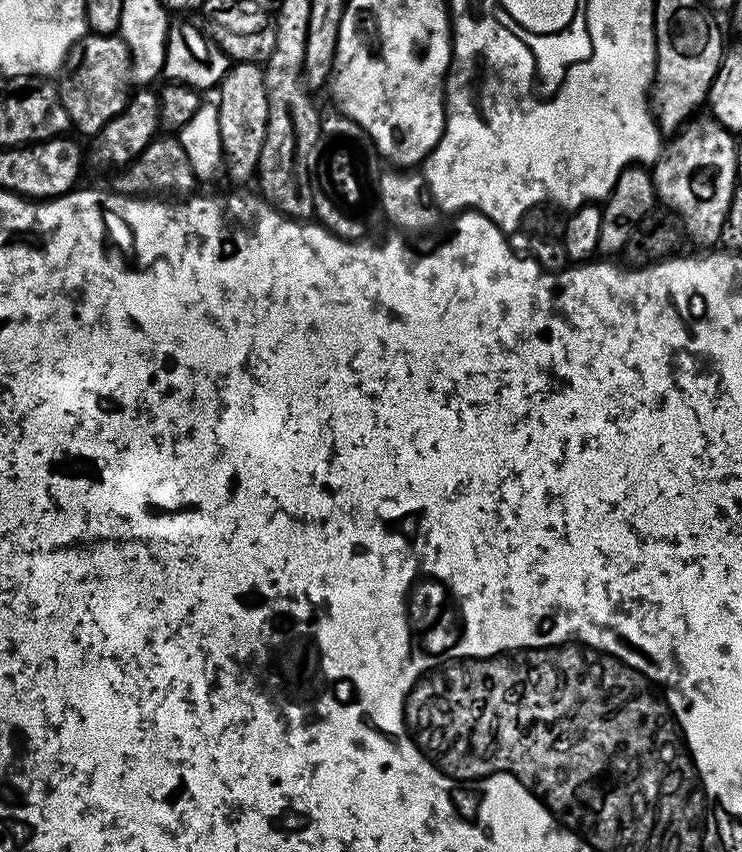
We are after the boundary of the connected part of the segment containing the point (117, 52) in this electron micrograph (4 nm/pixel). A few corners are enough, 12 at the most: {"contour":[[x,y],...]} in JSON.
{"contour":[[119,34],[83,41],[62,92],[84,136],[130,99],[132,51]]}

